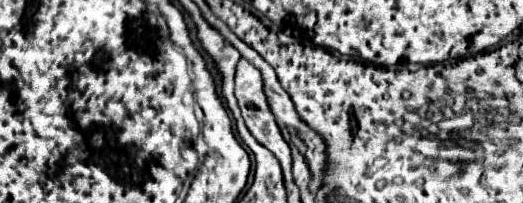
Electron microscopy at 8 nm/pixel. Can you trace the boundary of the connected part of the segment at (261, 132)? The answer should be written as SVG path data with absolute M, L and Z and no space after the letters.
M241 59L239 65L237 65L237 75L235 75L235 97L239 101L239 107L241 107L241 115L245 119L245 125L247 129L251 131L251 135L261 143L265 145L281 163L283 167L283 175L285 177L291 177L291 149L287 145L287 141L283 139L281 131L279 131L279 125L267 105L267 97L265 97L265 91L263 91L263 77L261 77L261 71L251 65L247 59Z

